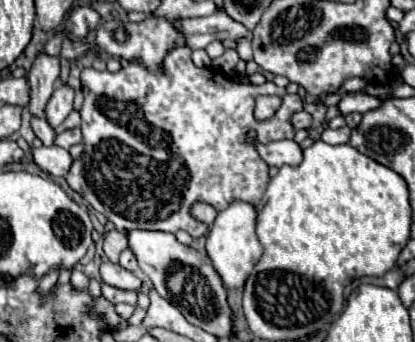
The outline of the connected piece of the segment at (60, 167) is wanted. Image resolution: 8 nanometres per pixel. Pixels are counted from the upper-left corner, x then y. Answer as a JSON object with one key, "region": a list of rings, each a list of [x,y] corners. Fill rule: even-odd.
{"region":[[[42,145],[40,149],[34,149],[34,161],[42,171],[46,171],[52,177],[64,177],[72,167],[70,153],[56,145],[52,147]]]}

